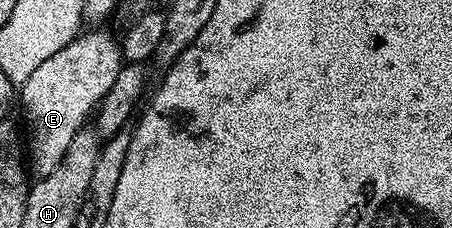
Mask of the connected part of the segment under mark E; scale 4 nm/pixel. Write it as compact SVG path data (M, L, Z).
M86 31L46 59L26 79L19 88L18 103L22 105L28 127L30 141L27 137L26 155L33 178L45 178L58 167L74 135L85 126L86 116L93 114L113 87L123 64L123 50L117 38L115 41L104 31Z

